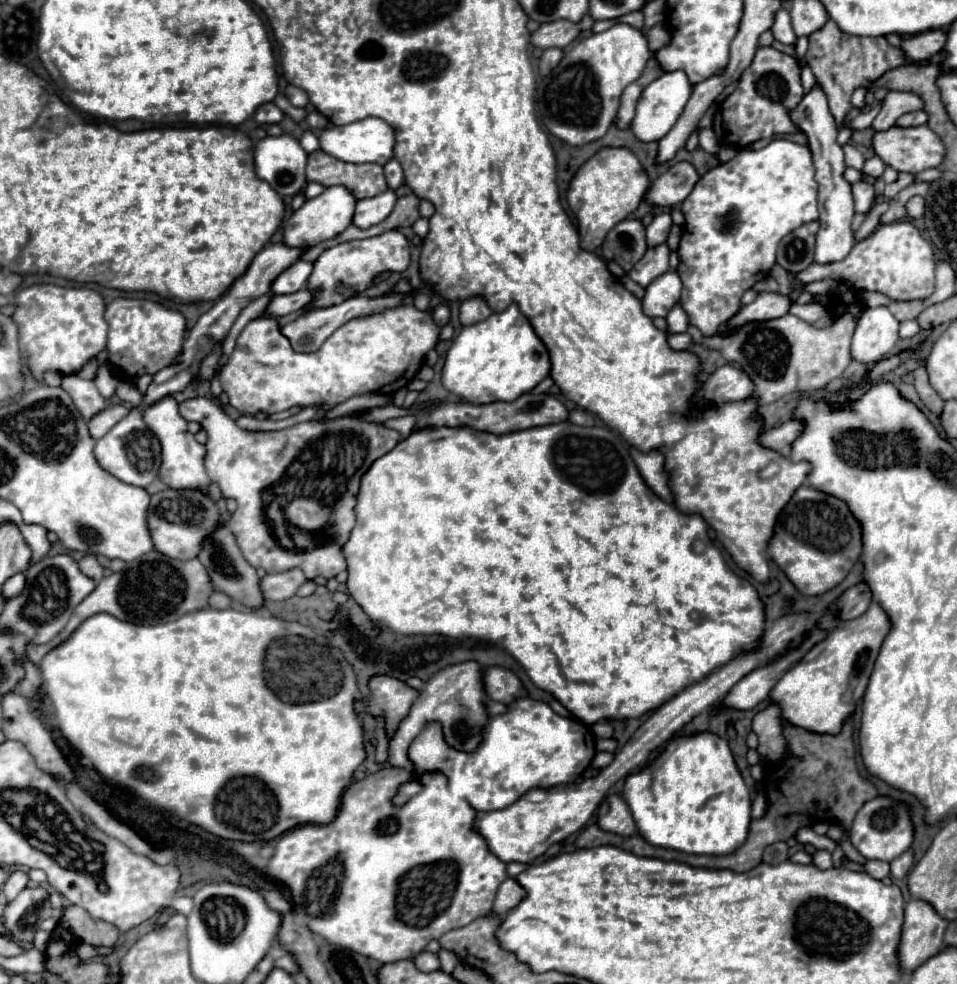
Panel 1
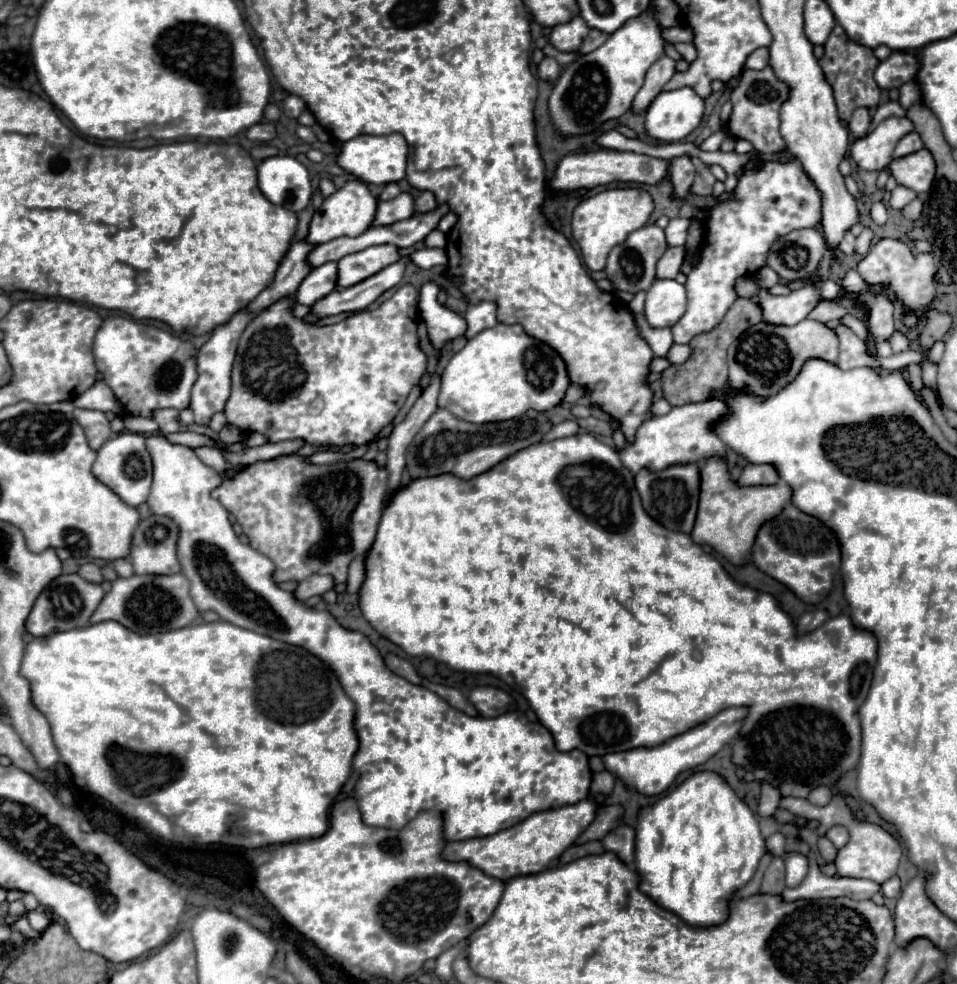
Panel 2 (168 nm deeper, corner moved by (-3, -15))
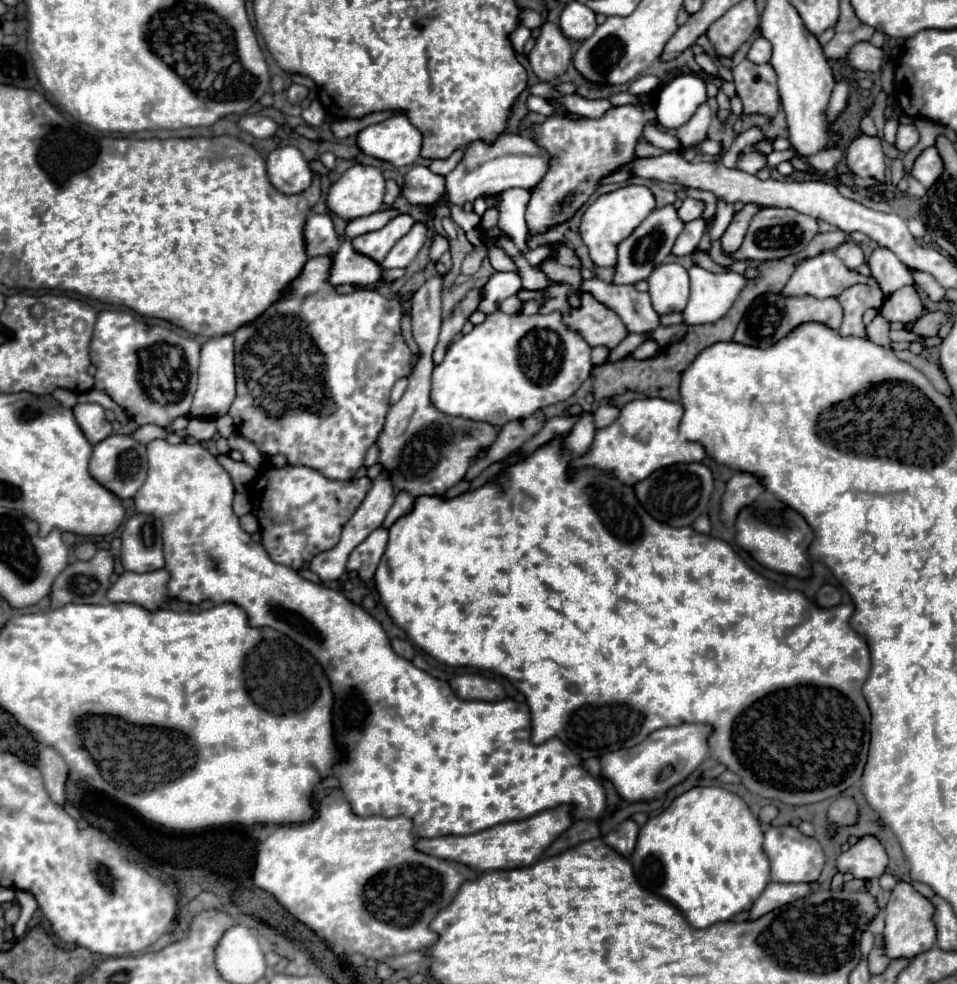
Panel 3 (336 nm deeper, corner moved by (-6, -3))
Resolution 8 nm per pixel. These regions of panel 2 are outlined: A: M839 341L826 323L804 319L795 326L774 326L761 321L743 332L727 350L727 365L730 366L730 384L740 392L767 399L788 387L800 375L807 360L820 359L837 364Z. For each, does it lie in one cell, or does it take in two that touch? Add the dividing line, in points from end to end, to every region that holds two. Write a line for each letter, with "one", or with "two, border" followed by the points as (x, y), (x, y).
A: one

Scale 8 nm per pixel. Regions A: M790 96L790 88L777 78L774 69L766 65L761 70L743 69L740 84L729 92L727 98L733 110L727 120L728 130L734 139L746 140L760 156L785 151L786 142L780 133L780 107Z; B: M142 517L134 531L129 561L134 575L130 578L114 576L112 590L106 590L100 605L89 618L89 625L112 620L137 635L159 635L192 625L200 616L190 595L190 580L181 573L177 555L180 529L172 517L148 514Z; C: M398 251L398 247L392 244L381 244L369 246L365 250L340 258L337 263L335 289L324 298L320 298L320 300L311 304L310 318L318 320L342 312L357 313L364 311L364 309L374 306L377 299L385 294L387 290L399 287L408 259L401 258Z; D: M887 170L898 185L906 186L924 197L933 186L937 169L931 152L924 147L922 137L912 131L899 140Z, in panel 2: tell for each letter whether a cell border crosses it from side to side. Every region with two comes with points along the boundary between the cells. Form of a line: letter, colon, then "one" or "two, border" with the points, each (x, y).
A: one
B: two, border (134, 573), (157, 574), (180, 573)
C: two, border (402, 258), (349, 287), (342, 290), (335, 289)
D: two, border (923, 147), (908, 153), (893, 158)

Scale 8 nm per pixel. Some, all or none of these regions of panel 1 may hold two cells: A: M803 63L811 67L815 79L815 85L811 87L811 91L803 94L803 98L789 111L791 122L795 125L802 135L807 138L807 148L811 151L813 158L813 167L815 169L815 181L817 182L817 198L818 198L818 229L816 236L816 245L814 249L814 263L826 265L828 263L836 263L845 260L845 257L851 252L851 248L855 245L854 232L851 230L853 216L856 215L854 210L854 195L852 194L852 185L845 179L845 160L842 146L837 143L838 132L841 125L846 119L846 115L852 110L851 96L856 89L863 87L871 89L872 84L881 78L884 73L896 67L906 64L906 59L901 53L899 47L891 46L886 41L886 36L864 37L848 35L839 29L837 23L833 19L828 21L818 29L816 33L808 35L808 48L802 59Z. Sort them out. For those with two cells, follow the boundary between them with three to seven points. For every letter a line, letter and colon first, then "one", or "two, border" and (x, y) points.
A: two, border (818, 81), (818, 84), (826, 94), (830, 113), (840, 127)

